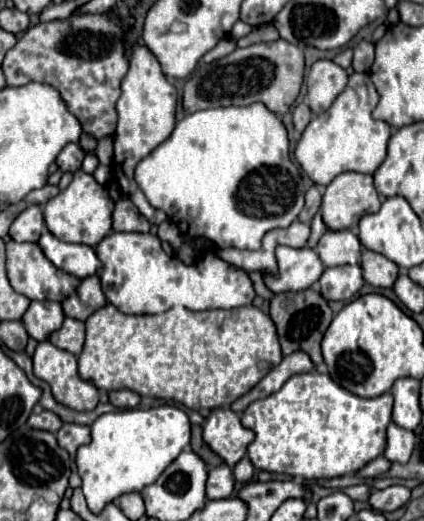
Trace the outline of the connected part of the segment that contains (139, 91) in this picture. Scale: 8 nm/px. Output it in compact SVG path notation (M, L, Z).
M135 43L133 53L129 57L129 71L121 83L121 97L117 101L119 121L117 121L117 131L115 131L115 155L113 155L111 169L117 169L113 171L113 177L119 181L123 195L129 197L129 201L133 201L137 209L153 225L159 225L161 221L165 221L167 215L149 205L147 197L141 193L139 185L133 179L133 171L135 171L135 165L145 155L149 155L161 141L165 141L171 135L175 127L175 107L177 107L177 89L163 75L157 57L153 57L153 53L149 53L145 45Z

